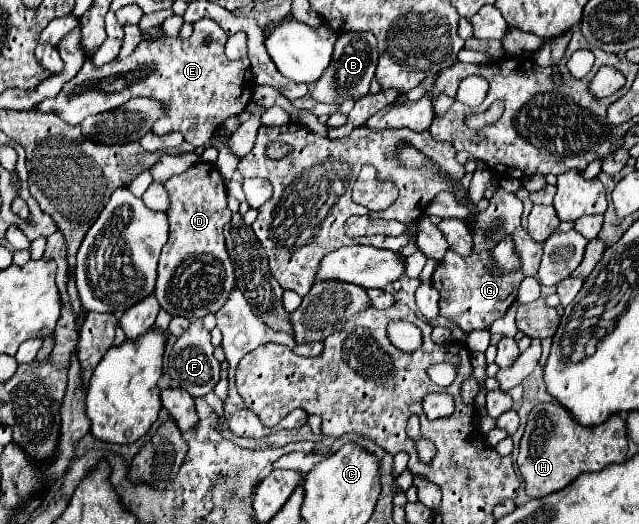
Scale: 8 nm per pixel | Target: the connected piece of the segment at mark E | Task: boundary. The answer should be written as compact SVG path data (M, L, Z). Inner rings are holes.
M209 18L199 20L187 40L141 40L125 60L113 60L103 68L93 68L91 62L85 62L79 74L55 98L43 100L37 110L57 114L67 124L81 124L91 114L117 108L135 96L147 96L167 106L167 114L155 122L153 130L191 130L189 144L203 146L229 116L241 114L253 96L249 60L229 60L225 56L225 42L227 34ZM205 36L211 38L209 44L203 44Z

